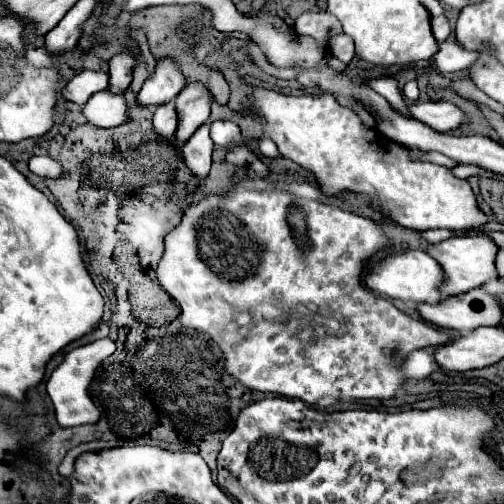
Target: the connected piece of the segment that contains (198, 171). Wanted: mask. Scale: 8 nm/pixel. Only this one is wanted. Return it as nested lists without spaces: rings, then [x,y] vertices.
[[[208,124],[200,126],[196,130],[196,134],[182,146],[182,160],[184,166],[188,168],[188,172],[196,178],[206,178],[208,170],[210,170],[210,156],[212,156],[212,140],[208,136]]]

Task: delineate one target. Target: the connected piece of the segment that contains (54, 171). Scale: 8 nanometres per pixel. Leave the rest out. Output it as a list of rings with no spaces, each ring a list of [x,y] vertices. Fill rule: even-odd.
[[[32,156],[30,158],[30,172],[42,178],[58,178],[62,172],[60,162],[56,162],[50,156]]]

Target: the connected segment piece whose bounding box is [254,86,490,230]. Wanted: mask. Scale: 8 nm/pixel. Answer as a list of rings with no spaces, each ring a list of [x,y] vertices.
[[[254,88],[254,110],[266,120],[266,134],[276,142],[282,156],[294,160],[302,168],[316,176],[320,190],[326,196],[338,198],[342,194],[358,194],[370,200],[370,208],[390,214],[390,220],[404,228],[428,230],[428,228],[448,228],[448,230],[468,230],[480,228],[490,222],[490,218],[478,208],[474,192],[466,180],[456,178],[448,168],[430,162],[412,162],[406,148],[384,138],[378,130],[366,130],[360,118],[350,110],[340,106],[332,96],[288,96],[282,92]]]

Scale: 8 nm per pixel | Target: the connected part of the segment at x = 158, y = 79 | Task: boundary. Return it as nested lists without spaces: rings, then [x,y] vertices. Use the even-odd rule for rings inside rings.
[[[158,60],[154,74],[144,82],[142,90],[138,92],[138,104],[140,106],[162,106],[172,102],[182,88],[186,86],[178,66],[170,60]]]

